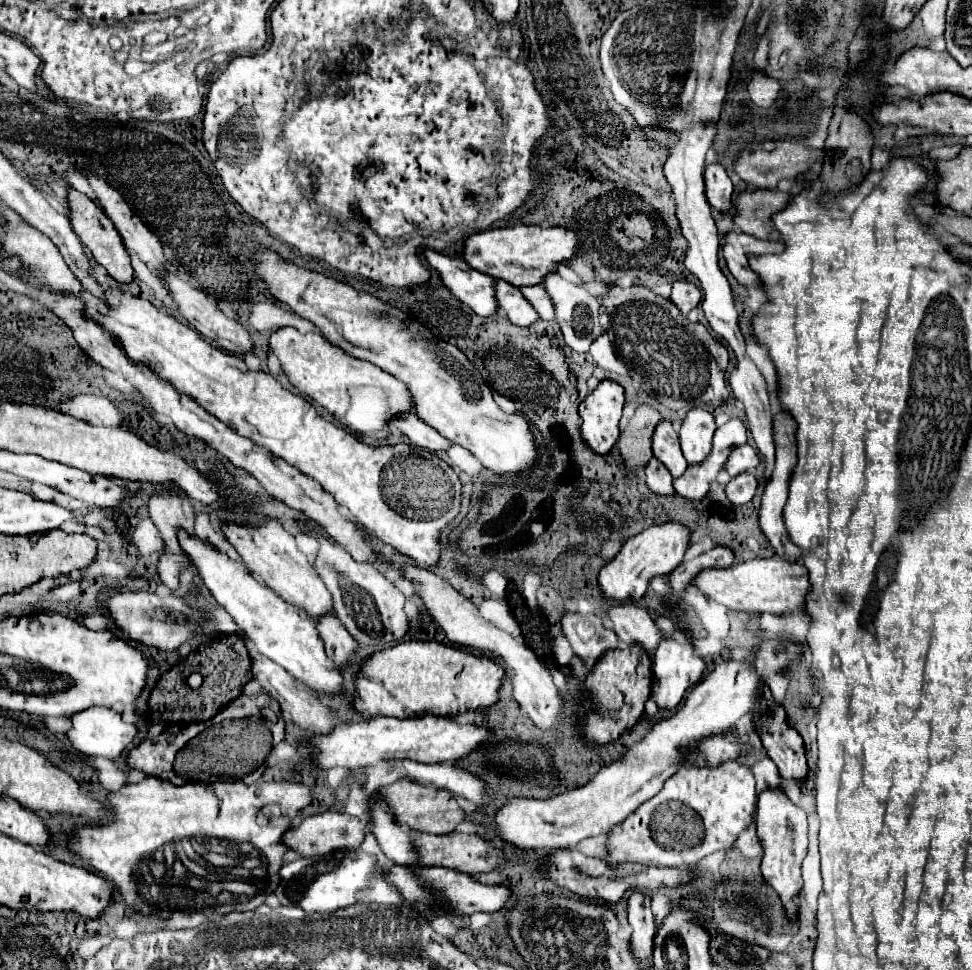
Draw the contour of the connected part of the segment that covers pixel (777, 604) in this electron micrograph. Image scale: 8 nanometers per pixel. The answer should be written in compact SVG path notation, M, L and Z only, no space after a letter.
M748 560L728 568L706 568L694 580L702 594L724 604L736 612L770 612L770 614L792 614L804 606L804 596L808 592L808 572L802 564L788 564L786 560Z

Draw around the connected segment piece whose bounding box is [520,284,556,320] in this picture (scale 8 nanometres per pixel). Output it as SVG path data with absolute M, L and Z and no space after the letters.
M538 284L538 286L524 286L520 290L528 298L528 302L532 302L532 306L536 308L536 312L540 314L542 320L554 320L556 318L556 314L554 314L554 302L548 296L548 292L542 288L542 284Z

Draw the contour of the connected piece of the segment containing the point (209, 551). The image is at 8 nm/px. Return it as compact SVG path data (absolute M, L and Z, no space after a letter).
M180 532L180 544L192 556L200 578L204 580L216 602L236 620L242 634L254 642L260 654L274 660L294 678L298 678L304 686L316 692L340 694L344 690L344 678L340 674L340 668L324 652L324 642L316 630L314 620L308 620L306 616L302 618L300 612L292 608L292 604L284 604L278 594L256 582L244 564L234 562L224 552L216 550L212 544L202 542L196 536L184 536L184 532Z

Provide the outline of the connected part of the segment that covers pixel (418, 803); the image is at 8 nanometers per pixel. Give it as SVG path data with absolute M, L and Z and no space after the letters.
M398 780L386 788L380 788L384 792L384 800L392 804L392 812L396 812L396 818L400 824L416 830L416 832L428 832L428 834L450 834L456 830L458 824L464 822L466 810L456 802L454 794L448 790L436 790L432 786L412 784L410 780Z

